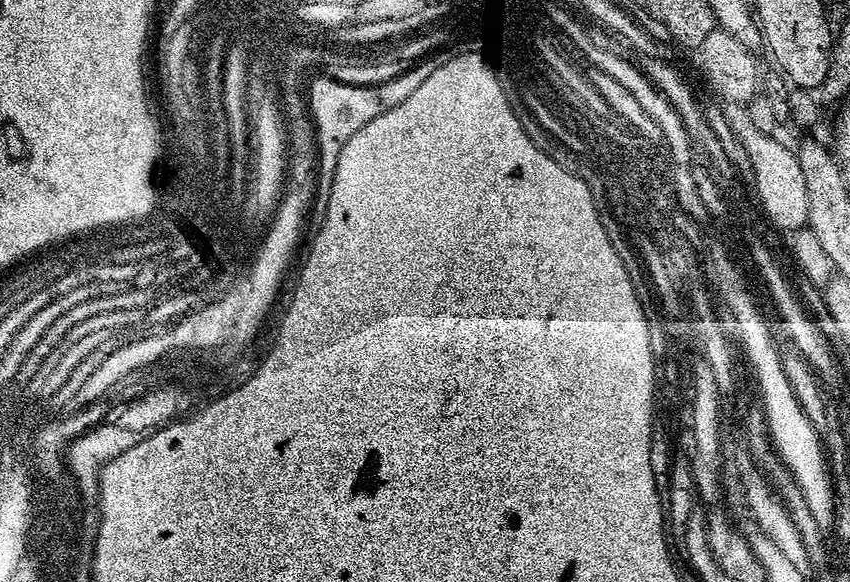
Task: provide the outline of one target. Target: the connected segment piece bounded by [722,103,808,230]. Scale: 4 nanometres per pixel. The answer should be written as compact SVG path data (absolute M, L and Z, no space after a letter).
M725 103L722 109L730 130L749 155L753 170L754 196L762 212L764 210L778 227L784 228L783 230L803 229L808 222L808 195L806 180L802 168L798 166L795 151L791 147L787 148L782 141L775 140L775 135L758 130L758 126L750 122L747 107Z

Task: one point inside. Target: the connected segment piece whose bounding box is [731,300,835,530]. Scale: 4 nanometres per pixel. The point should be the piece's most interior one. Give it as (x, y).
(798, 444)

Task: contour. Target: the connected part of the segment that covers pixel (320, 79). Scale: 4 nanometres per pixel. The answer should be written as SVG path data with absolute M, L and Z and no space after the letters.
M431 58L421 59L411 66L405 67L397 77L392 77L388 81L378 81L376 84L352 85L346 81L333 79L328 74L320 74L309 83L308 99L312 107L316 108L317 117L313 121L315 141L322 146L324 165L321 168L322 175L319 183L321 184L320 197L317 199L317 206L314 210L312 222L317 226L326 218L326 206L330 202L330 190L334 186L336 177L336 167L338 158L350 138L362 130L374 118L386 114L386 110L394 110L394 106L399 106L401 102L406 102L422 82L430 80L435 73L438 64Z

